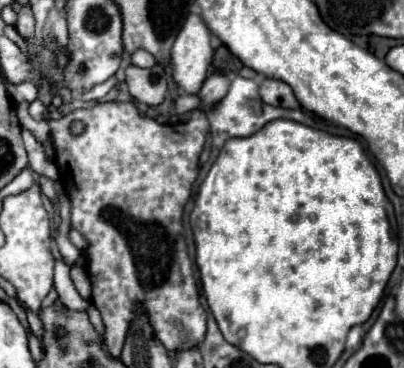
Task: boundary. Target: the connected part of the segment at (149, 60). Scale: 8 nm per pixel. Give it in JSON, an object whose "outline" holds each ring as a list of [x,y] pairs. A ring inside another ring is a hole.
{"outline":[[[136,50],[136,52],[132,54],[132,64],[138,66],[138,68],[152,68],[152,66],[156,64],[156,60],[154,60],[154,56],[152,56],[150,52],[146,52],[146,50]]]}

